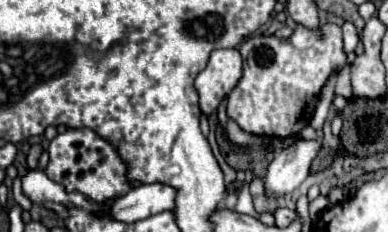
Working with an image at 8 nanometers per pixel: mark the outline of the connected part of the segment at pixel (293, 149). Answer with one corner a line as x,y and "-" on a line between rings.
297,139
285,147
271,163
265,175
265,189
273,195
297,189
309,175
311,163
321,149
321,139

